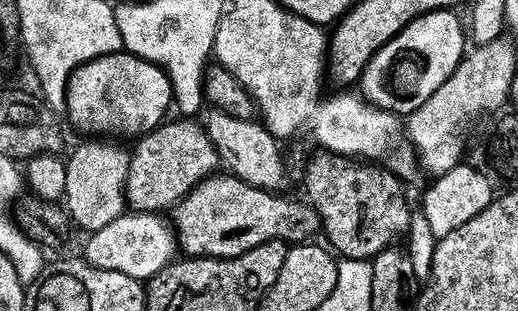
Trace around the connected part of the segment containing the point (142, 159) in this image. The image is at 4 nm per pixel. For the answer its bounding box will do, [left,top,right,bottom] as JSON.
[126,118,221,214]

